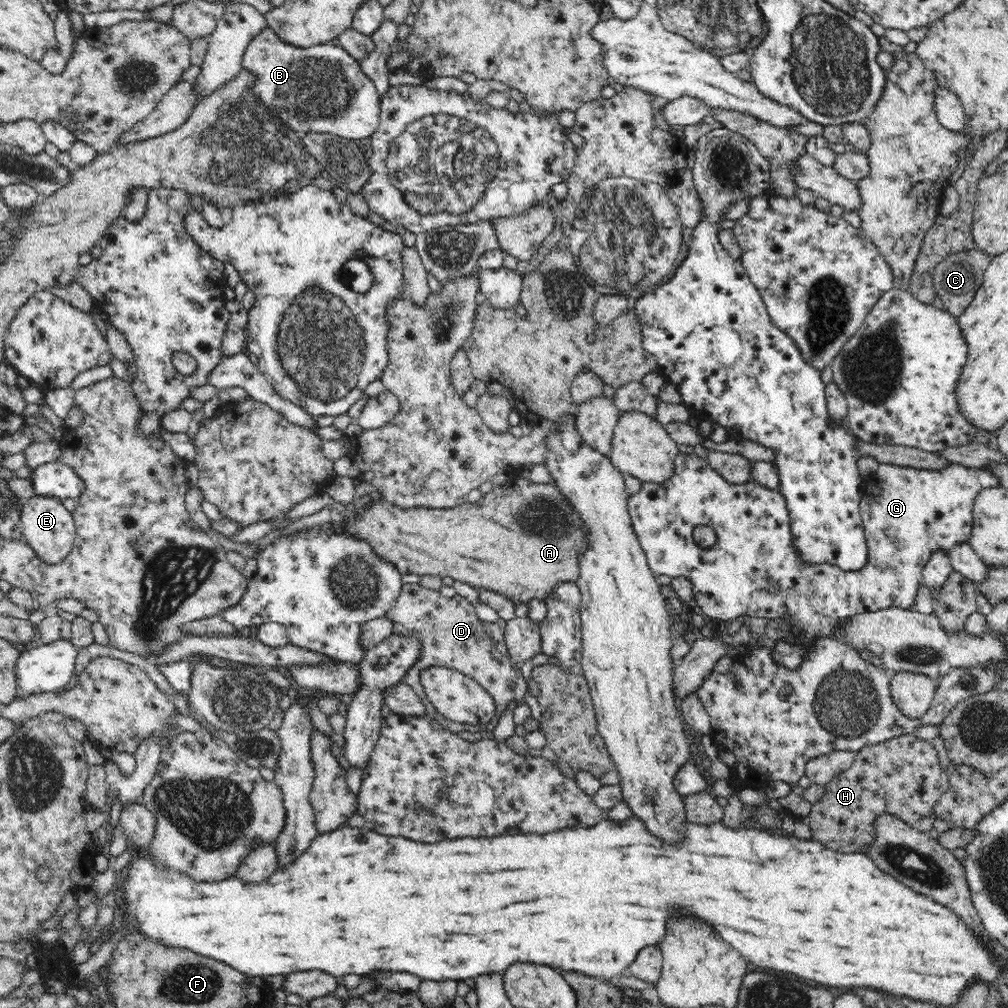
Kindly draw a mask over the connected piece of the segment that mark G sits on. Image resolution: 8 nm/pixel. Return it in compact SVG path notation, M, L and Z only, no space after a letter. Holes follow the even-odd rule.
M679 454L675 458L675 471L668 481L656 484L654 482L644 483L638 492L629 495L628 512L630 513L630 521L632 521L633 529L640 541L641 547L645 552L647 563L650 565L652 572L659 576L663 574L671 579L684 577L692 583L693 597L696 604L701 608L702 612L710 619L715 618L728 624L738 616L763 617L764 619L778 619L786 623L788 634L778 640L773 649L772 659L783 668L794 671L800 670L802 664L806 662L808 654L812 654L812 648L816 646L815 642L822 637L832 637L833 639L843 640L843 626L849 621L850 617L876 612L879 610L889 609L892 607L908 609L908 606L914 604L914 596L918 592L920 582L923 580L923 568L926 562L930 560L933 552L936 550L945 550L948 552L952 546L958 542L969 540L973 526L973 504L977 494L984 489L992 487L1000 487L1001 482L997 474L993 473L991 467L968 468L958 464L950 464L942 470L917 469L909 466L900 466L894 464L880 463L878 468L865 477L865 481L861 486L861 513L864 525L864 536L866 537L866 546L868 547L868 558L866 564L860 570L842 570L839 566L834 566L829 562L806 562L799 557L797 546L795 545L795 537L791 531L791 520L789 510L787 509L784 497L778 488L772 490L750 480L744 484L734 484L726 481L717 470L712 469L707 459L698 457L696 454ZM696 526L710 526L713 528L717 536L716 543L711 547L700 547L692 537Z

